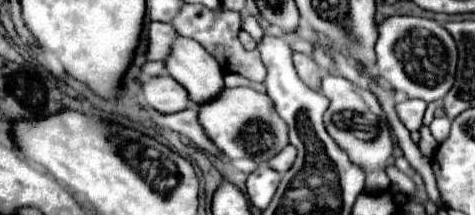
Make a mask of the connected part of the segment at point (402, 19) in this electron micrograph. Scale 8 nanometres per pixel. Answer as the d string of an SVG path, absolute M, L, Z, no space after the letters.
M390 16L378 26L378 34L378 76L394 90L402 90L410 98L420 98L424 102L442 100L450 92L458 50L454 38L438 22L418 16Z

